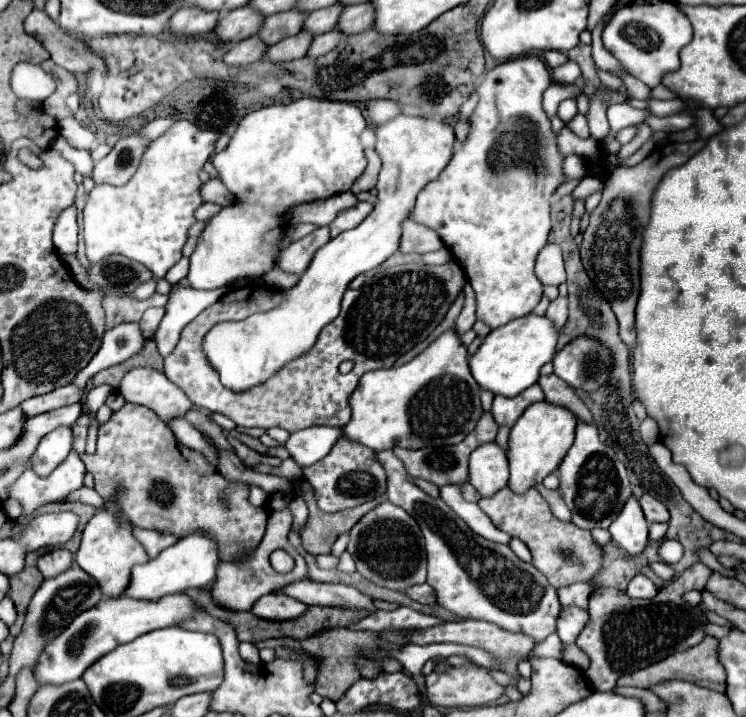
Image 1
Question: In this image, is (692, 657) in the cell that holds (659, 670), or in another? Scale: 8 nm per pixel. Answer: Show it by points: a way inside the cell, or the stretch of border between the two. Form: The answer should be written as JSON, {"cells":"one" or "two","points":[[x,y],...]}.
{"cells":"one","points":[[676,663]]}

